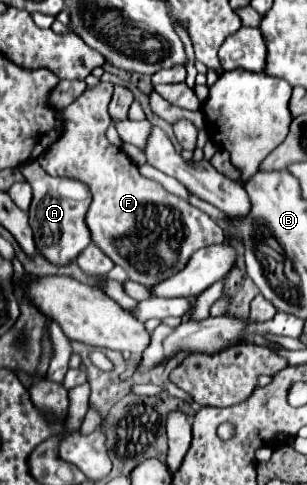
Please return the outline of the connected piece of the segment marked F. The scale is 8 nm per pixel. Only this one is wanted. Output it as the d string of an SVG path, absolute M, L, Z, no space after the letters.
M102 81L62 109L64 135L48 147L48 153L40 155L40 165L52 177L78 179L90 187L92 203L86 213L86 225L92 233L92 243L116 265L122 265L132 281L152 287L162 277L178 273L194 251L226 243L226 235L204 211L168 193L158 181L146 179L130 157L106 139L106 129L112 123L108 115L112 87L112 83Z

